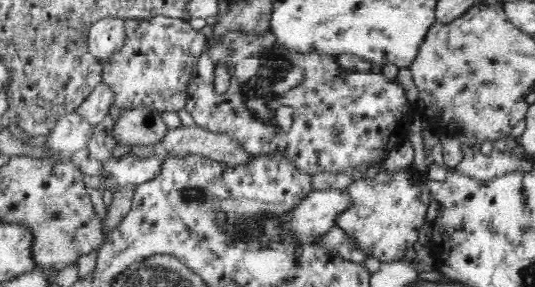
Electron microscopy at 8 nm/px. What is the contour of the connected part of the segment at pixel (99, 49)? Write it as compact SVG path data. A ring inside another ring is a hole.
M105 16L89 26L88 52L99 60L105 60L121 48L125 36L124 19Z

